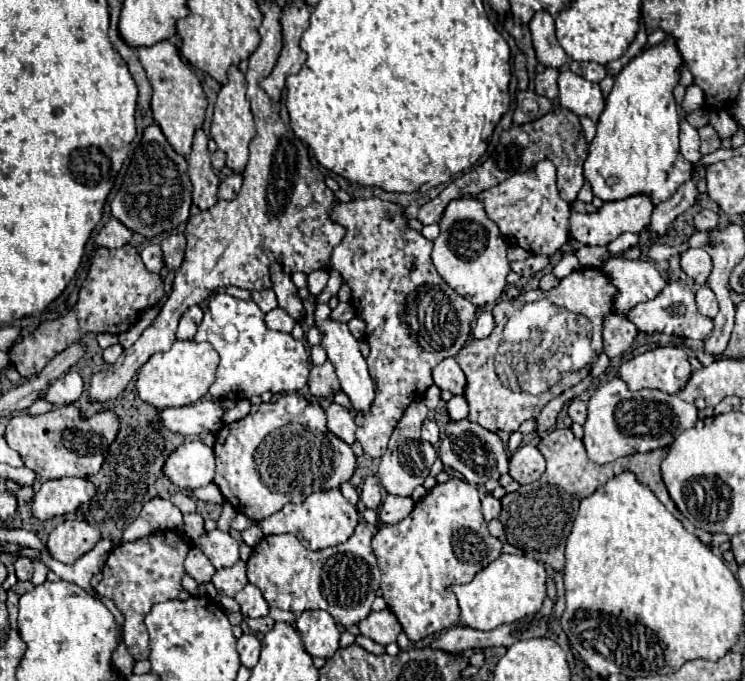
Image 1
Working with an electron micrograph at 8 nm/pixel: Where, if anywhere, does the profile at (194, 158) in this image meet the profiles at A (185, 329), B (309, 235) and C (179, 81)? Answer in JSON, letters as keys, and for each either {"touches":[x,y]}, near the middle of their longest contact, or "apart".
{"A":"apart","B":{"touches":[211,206]},"C":{"touches":[192,140]}}

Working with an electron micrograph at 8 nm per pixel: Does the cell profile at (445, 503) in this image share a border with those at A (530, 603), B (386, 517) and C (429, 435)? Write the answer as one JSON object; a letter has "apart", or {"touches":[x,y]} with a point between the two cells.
{"A":{"touches":[467,583]},"B":{"touches":[401,520]},"C":"apart"}

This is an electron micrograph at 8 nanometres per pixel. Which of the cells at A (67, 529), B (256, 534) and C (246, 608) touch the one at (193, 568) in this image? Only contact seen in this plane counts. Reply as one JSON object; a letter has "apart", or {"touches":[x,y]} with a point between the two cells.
{"A":"apart","B":"apart","C":"apart"}

